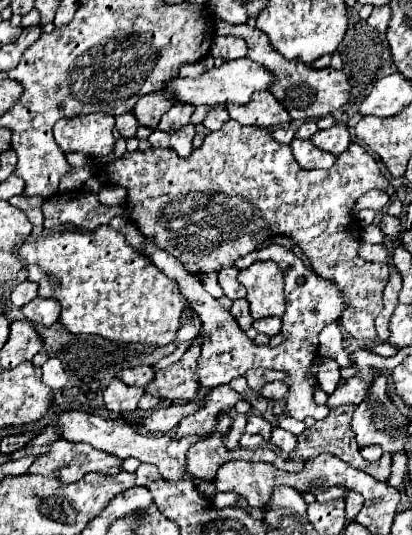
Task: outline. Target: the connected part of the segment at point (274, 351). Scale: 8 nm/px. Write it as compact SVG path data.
M146 239L144 243L144 251L150 255L152 263L170 279L178 281L182 295L186 297L188 303L194 305L202 325L204 325L204 345L202 345L202 355L198 359L198 379L200 385L204 389L214 389L220 383L228 383L234 377L242 377L246 375L246 371L250 369L276 369L276 371L284 371L288 373L288 393L283 397L285 402L284 414L290 417L296 417L300 421L304 421L306 417L314 417L314 419L324 419L328 415L330 409L327 405L317 405L314 401L314 389L317 385L317 379L310 371L310 365L316 359L316 351L318 351L318 335L320 331L328 325L340 319L342 311L344 311L344 295L340 293L340 287L334 281L328 281L324 277L320 277L318 273L314 273L300 257L296 257L296 253L292 253L290 249L282 247L282 245L268 245L264 249L256 249L246 257L240 257L234 267L244 269L250 267L254 261L276 261L280 265L280 269L284 269L286 275L286 313L282 317L282 337L284 341L276 347L256 347L246 333L236 325L234 317L220 307L218 299L214 299L212 295L208 295L204 291L204 287L198 283L198 279L194 275L190 275L188 271L184 271L182 263L176 261L172 255L168 255L166 251L158 249L152 239Z

